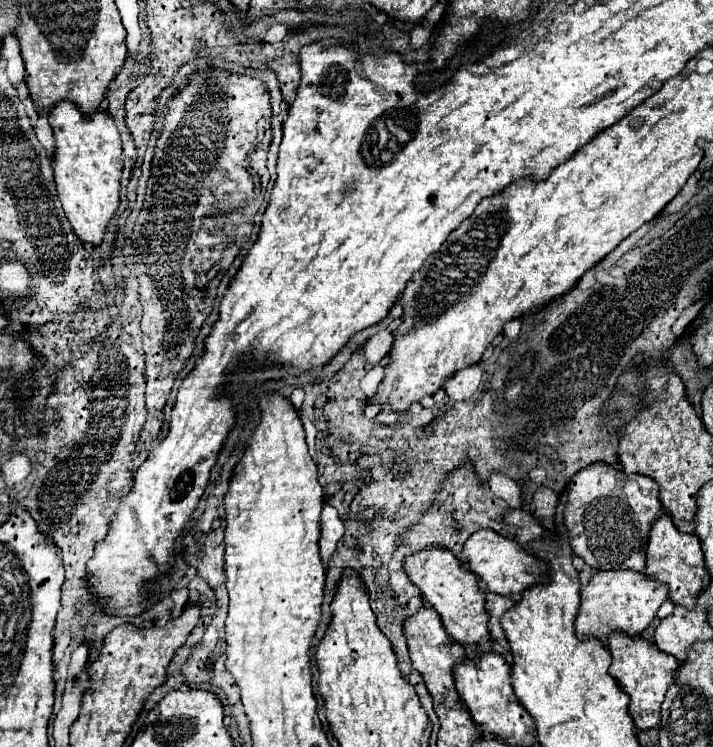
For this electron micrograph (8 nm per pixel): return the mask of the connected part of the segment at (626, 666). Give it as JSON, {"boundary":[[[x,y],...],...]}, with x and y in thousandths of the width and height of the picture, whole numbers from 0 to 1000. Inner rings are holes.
{"boundary":[[[861,845],[853,850],[853,869],[858,874],[858,890],[856,904],[864,909],[870,922],[884,930],[881,952],[889,963],[889,971],[895,976],[914,976],[926,968],[926,944],[931,938],[931,930],[945,912],[945,901],[951,896],[951,882],[942,877],[934,877],[923,871],[914,861],[909,861],[900,853],[884,853],[872,845]]]}

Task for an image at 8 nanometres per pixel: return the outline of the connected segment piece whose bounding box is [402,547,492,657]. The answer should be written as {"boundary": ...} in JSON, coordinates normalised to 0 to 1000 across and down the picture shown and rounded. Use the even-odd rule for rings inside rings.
{"boundary":[[[600,732],[572,743],[564,756],[575,778],[592,791],[595,807],[617,821],[628,850],[654,869],[654,880],[687,871],[690,853],[684,847],[684,821],[679,815],[679,794],[670,786],[670,772],[651,762],[634,738],[626,738],[623,732]]]}

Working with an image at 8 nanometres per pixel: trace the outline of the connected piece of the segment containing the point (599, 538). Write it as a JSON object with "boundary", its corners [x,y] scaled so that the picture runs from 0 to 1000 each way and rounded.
{"boundary":[[[830,620],[799,644],[791,703],[811,746],[836,762],[903,764],[903,735],[912,703],[931,684],[923,649],[906,636],[878,636],[870,625]]]}

